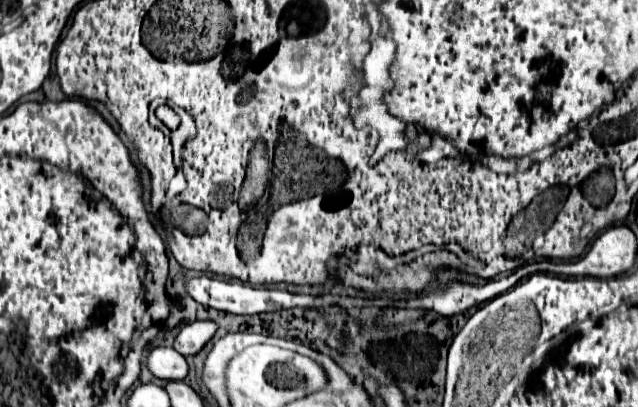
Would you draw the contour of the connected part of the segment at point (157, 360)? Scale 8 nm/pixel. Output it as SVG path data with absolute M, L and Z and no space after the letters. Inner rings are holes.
M168 347L152 349L148 355L148 369L158 377L166 381L182 381L188 375L188 363L184 355L176 353Z

